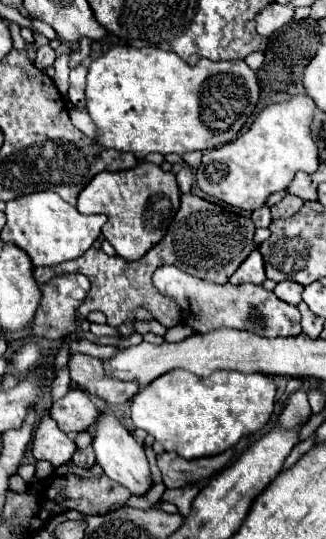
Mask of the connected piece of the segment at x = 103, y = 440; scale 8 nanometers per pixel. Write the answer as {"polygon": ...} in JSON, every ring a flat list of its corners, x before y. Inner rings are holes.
{"polygon":[[99,410,99,416,95,420,95,434,93,434,93,450,97,456,97,464,103,468,103,472,115,480,127,486,133,494,143,494,149,488,151,482,151,472,149,472,149,462,145,458,143,446,129,434,129,430,121,424,117,416,111,412]]}

